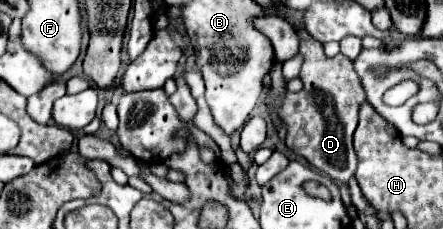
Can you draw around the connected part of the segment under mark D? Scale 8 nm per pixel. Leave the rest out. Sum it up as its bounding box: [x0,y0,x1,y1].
[280,40,366,186]

